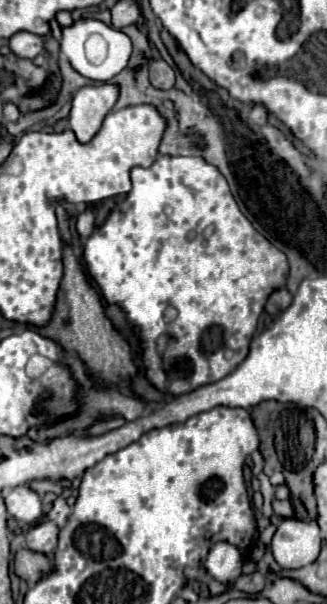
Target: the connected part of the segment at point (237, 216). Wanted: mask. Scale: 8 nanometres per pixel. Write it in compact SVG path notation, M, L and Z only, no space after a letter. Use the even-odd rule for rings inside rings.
M160 155L154 161L154 165L148 167L148 169L142 169L142 167L132 169L132 191L118 205L118 211L108 215L108 219L102 225L96 227L90 237L88 237L88 241L84 245L84 261L86 261L90 277L96 281L102 297L108 303L118 303L126 311L128 323L132 330L139 335L142 368L146 369L146 375L148 375L150 383L154 387L158 387L160 391L170 393L170 395L188 393L188 391L194 391L200 385L220 381L234 367L238 367L242 363L242 359L246 359L246 355L250 351L250 339L252 339L252 335L256 331L258 317L262 315L264 305L266 305L270 293L274 289L286 287L286 281L288 281L288 261L286 261L286 255L282 255L282 251L278 251L268 239L262 239L262 235L258 235L258 231L254 231L252 223L238 209L238 205L236 205L236 201L234 201L234 197L230 193L230 187L228 187L226 179L224 179L224 175L214 165L208 165L202 157L170 157L170 155ZM190 231L196 231L198 235L190 239ZM168 305L174 305L178 309L178 317L172 323L166 323L164 320L164 309Z

